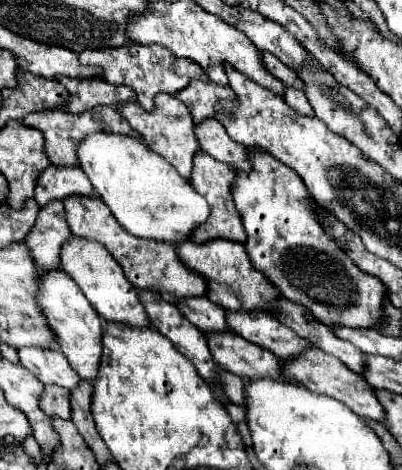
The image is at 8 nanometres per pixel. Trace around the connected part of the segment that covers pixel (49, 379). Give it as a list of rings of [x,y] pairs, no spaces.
[[[24,347],[18,351],[20,363],[44,385],[58,385],[68,391],[72,391],[80,377],[70,369],[70,363],[66,361],[64,353],[58,349],[38,349],[38,347]]]

